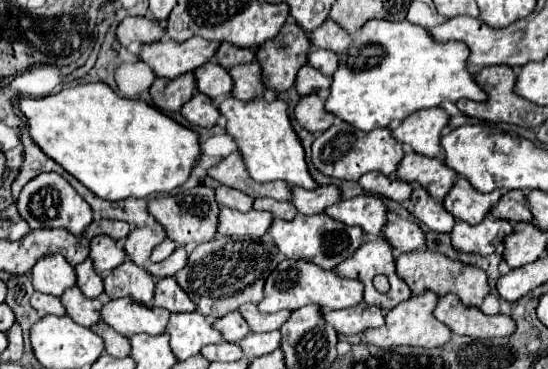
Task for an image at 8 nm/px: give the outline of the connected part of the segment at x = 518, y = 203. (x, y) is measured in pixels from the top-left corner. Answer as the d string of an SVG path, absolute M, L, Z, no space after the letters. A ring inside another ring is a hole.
M522 191L504 193L500 201L490 209L490 215L496 219L508 219L508 221L532 221L532 213L526 207L526 199Z

